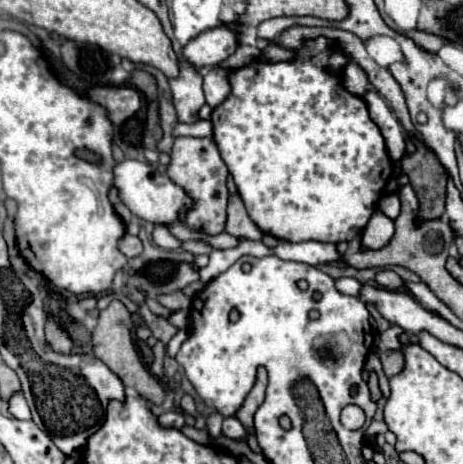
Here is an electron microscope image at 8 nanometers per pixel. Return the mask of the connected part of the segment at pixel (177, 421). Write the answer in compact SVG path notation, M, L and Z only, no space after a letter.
M165 412L165 414L161 414L159 416L159 422L161 422L161 426L165 426L165 428L177 428L177 430L181 430L183 426L185 426L185 418L183 418L183 414L177 414L177 412Z

